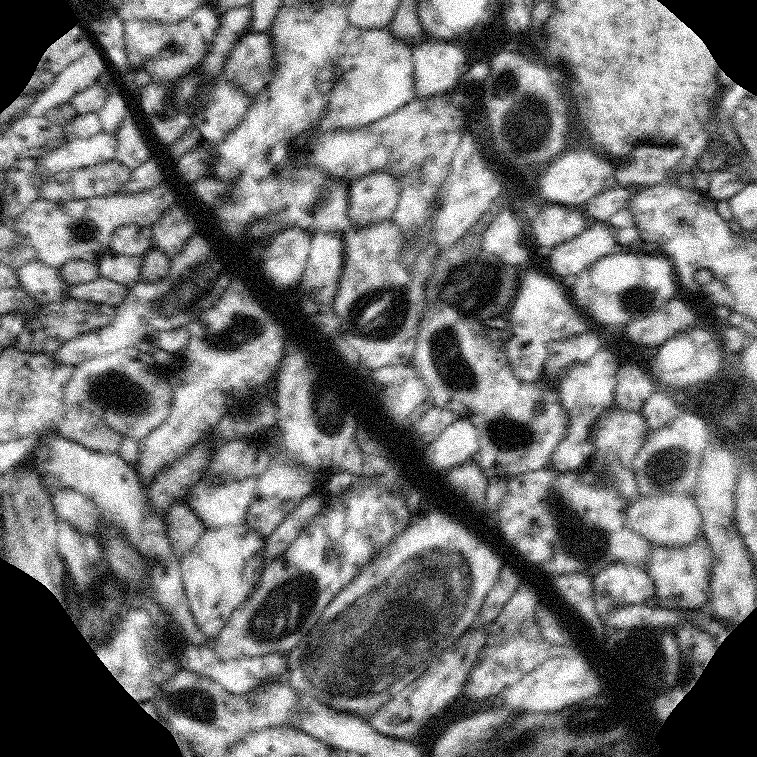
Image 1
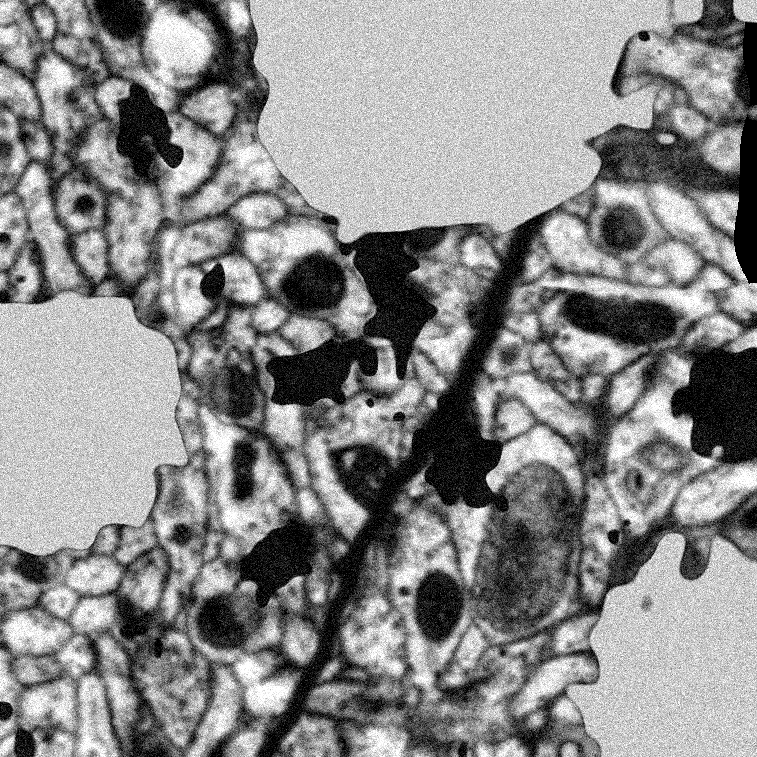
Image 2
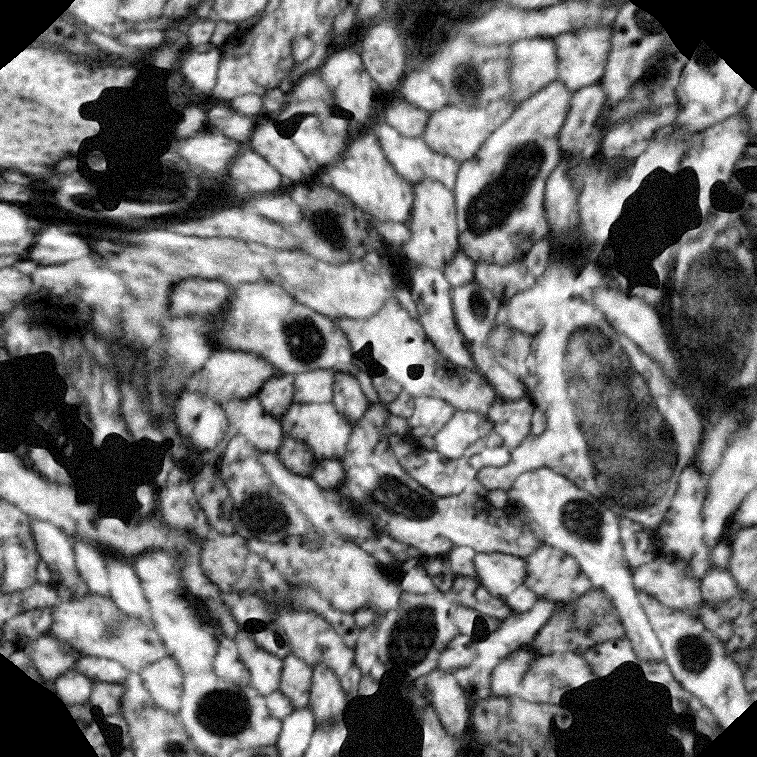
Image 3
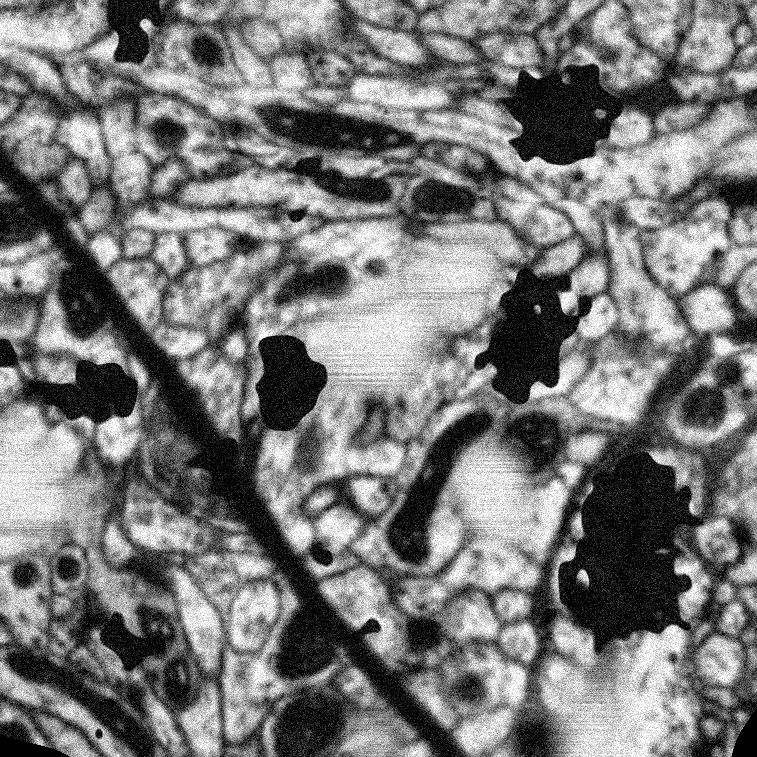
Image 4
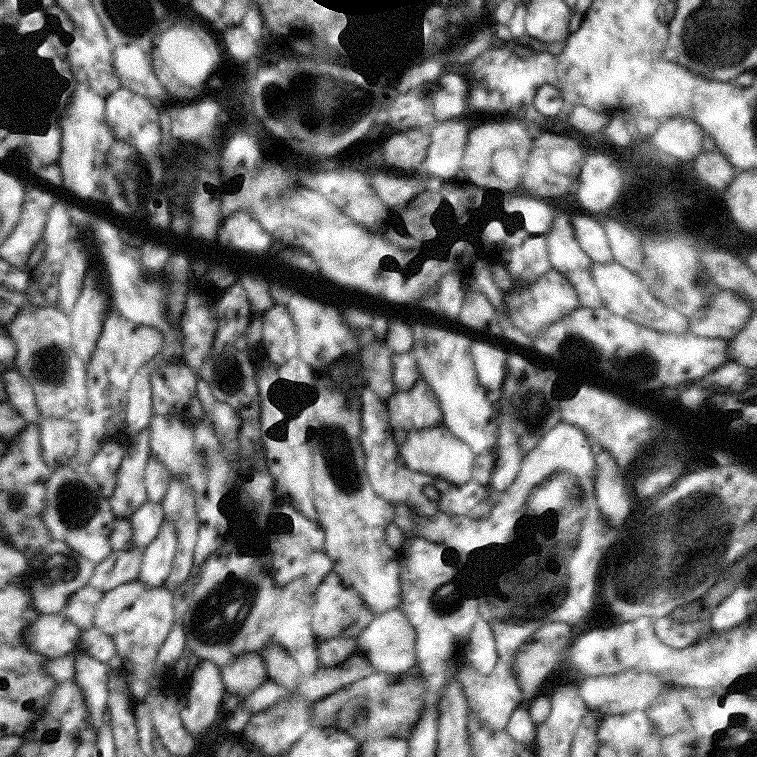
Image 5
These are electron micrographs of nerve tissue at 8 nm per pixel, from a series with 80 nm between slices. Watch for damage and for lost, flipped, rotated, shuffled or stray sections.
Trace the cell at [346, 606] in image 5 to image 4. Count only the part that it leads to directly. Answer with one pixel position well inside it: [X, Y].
[166, 250]

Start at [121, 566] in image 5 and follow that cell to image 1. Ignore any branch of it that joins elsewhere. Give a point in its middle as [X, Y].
[43, 283]

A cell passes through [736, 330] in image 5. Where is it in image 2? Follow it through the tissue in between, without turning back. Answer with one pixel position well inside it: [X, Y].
[674, 264]

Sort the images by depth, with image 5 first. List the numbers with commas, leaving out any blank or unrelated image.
5, 3, 2, 1, 4

